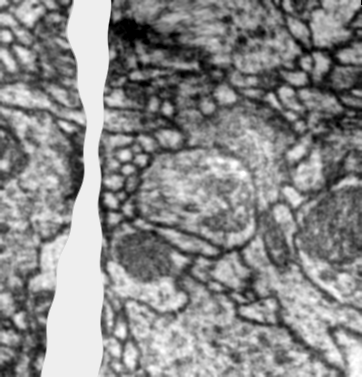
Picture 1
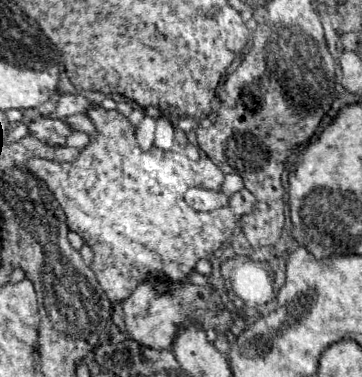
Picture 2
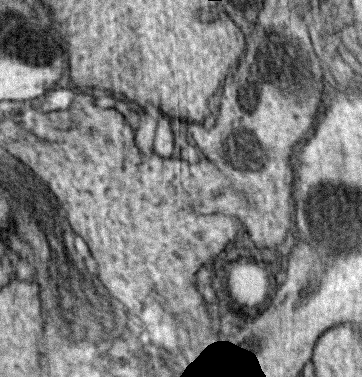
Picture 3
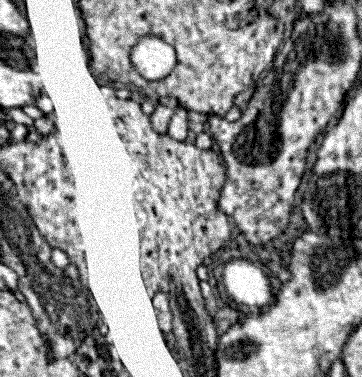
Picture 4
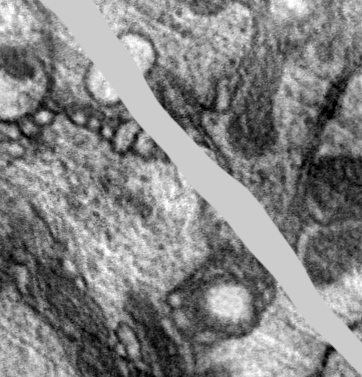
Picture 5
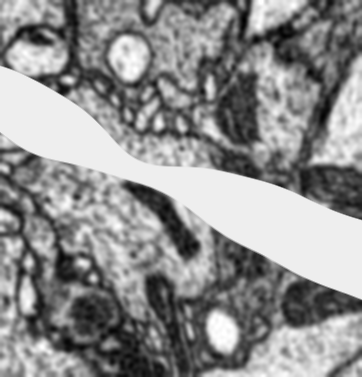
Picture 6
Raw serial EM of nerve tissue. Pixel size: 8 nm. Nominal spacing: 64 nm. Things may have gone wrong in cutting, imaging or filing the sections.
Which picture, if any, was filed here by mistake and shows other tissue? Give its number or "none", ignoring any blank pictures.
1

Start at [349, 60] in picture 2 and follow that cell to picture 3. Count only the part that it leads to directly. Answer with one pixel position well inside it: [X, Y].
[343, 73]

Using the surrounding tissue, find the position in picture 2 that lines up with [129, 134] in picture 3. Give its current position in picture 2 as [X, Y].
[129, 129]

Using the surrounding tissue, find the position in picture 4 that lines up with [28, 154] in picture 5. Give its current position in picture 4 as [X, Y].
[32, 137]

